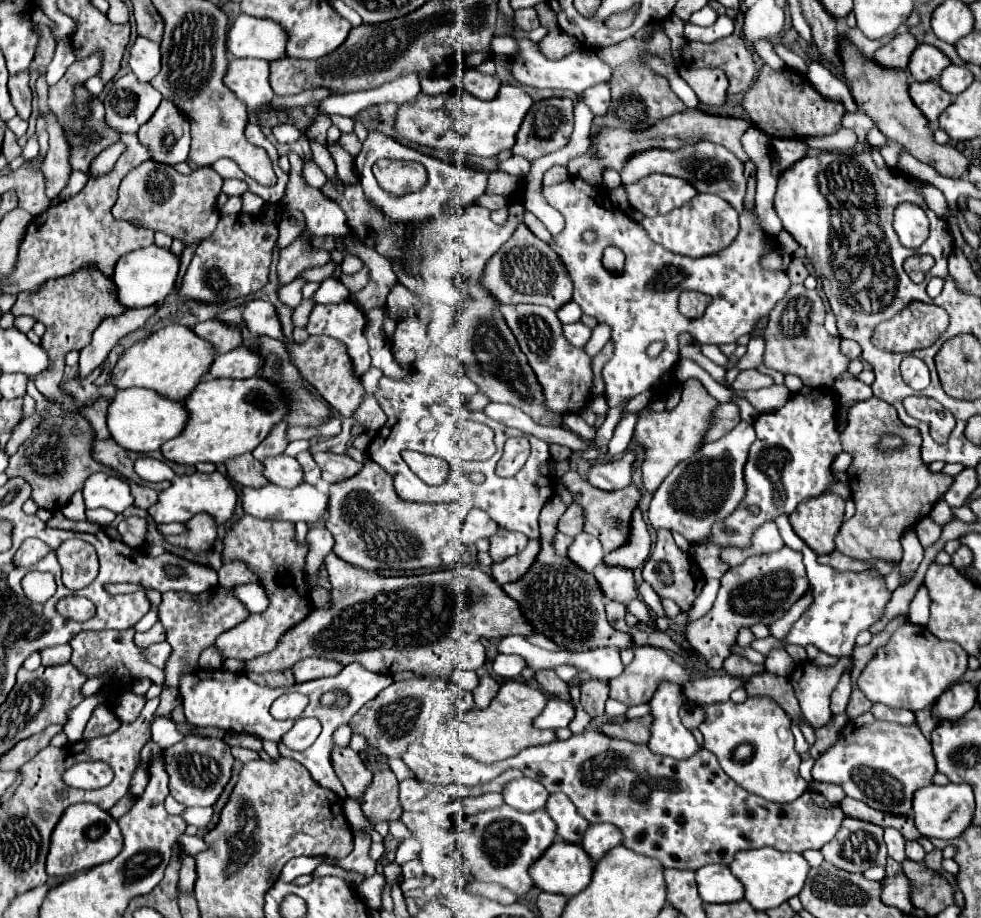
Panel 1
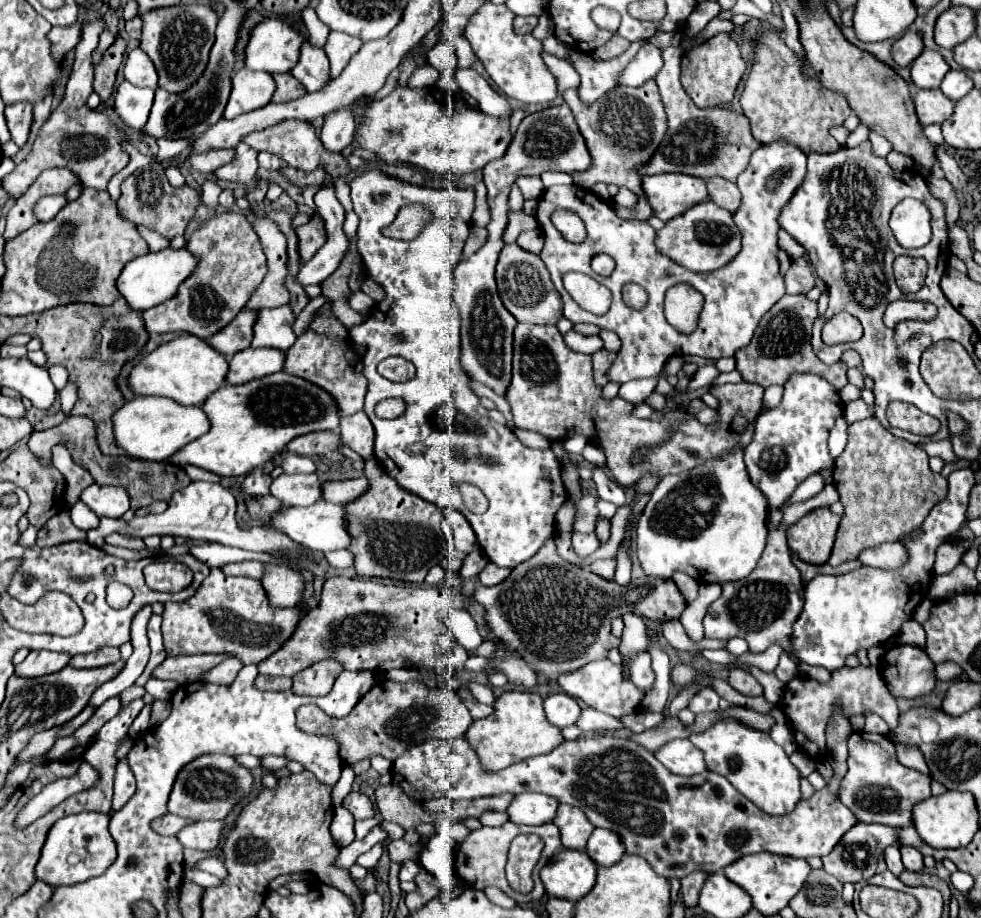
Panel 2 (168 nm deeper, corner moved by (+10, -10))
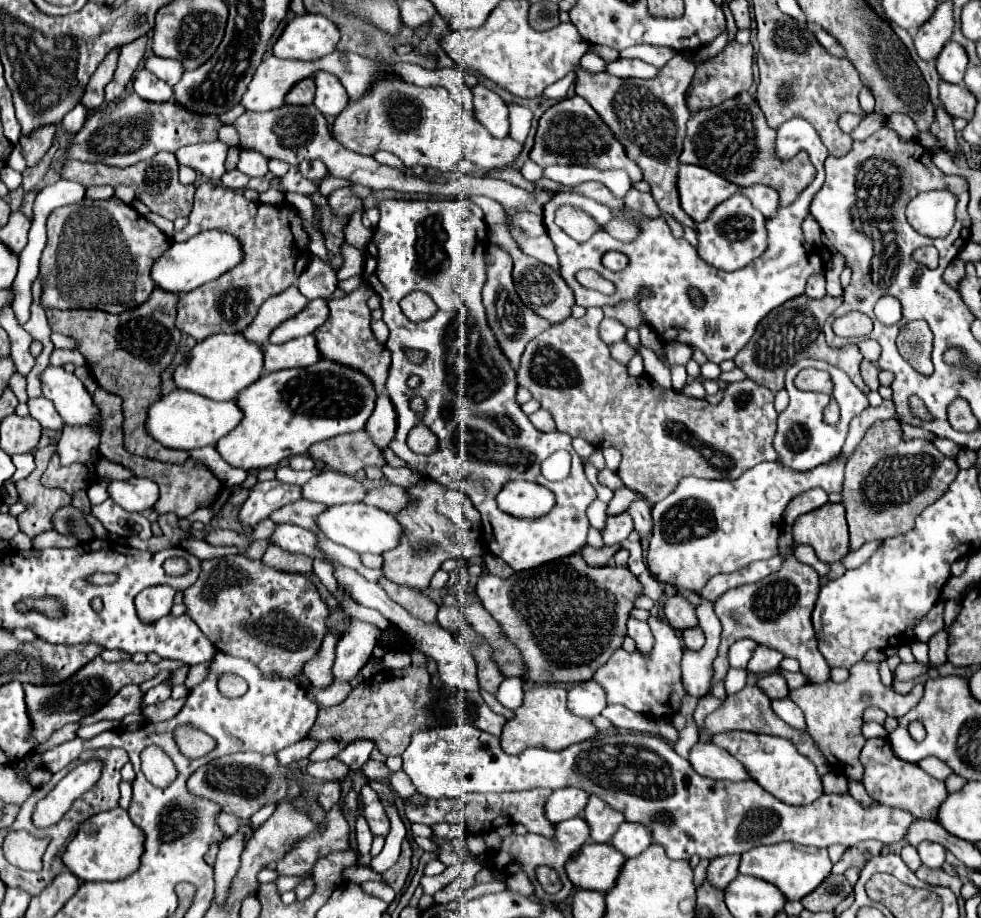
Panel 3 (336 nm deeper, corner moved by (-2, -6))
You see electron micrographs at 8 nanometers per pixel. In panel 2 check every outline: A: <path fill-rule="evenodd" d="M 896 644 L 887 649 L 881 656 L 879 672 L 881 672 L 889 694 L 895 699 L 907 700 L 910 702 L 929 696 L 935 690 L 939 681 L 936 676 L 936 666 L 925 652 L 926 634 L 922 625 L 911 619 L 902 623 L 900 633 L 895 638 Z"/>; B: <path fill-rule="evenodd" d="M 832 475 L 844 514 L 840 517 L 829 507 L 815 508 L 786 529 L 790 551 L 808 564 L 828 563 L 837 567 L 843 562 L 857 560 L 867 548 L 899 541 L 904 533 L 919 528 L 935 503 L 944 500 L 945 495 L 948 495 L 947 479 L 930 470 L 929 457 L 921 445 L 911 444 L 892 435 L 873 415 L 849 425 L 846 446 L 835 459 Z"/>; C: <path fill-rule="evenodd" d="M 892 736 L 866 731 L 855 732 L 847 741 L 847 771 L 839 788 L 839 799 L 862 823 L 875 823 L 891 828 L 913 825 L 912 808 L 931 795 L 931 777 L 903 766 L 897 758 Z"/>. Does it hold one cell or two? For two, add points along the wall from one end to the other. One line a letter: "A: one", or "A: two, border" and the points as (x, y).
A: two, border (896, 644), (899, 642), (911, 643), (924, 649)
B: two, border (841, 517), (828, 556), (828, 562)
C: one

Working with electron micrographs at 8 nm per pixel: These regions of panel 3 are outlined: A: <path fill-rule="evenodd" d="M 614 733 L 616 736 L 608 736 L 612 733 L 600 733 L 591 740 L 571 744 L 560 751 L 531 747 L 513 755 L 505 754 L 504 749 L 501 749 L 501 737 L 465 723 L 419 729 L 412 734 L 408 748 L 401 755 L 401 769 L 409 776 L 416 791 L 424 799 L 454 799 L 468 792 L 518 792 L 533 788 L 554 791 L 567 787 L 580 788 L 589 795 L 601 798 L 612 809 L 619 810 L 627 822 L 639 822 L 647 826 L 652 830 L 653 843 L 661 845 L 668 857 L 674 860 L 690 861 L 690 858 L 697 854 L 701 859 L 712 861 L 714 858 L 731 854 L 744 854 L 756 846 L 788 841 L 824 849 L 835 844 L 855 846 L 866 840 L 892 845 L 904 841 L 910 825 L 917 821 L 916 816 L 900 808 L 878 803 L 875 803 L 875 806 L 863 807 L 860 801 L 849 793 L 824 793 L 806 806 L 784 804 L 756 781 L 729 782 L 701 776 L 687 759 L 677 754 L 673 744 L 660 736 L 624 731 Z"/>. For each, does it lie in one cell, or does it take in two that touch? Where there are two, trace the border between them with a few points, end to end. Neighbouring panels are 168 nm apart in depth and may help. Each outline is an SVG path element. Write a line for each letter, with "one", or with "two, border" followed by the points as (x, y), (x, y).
A: one

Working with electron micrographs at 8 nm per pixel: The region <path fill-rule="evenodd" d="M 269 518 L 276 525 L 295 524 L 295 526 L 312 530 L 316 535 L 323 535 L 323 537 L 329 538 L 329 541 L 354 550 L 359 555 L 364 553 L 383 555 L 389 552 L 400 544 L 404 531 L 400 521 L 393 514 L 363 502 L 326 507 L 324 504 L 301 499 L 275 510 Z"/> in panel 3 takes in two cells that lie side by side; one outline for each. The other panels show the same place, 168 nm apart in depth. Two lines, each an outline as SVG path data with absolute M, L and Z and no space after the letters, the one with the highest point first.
M301 499L300 501L292 502L283 508L275 510L269 518L272 519L276 525L285 523L295 524L295 526L312 530L316 535L321 535L317 518L326 510L327 507L324 506L324 504Z
M363 502L327 507L327 510L317 518L317 523L323 537L354 550L359 555L364 553L383 555L389 552L400 544L404 531L400 521L393 514Z

